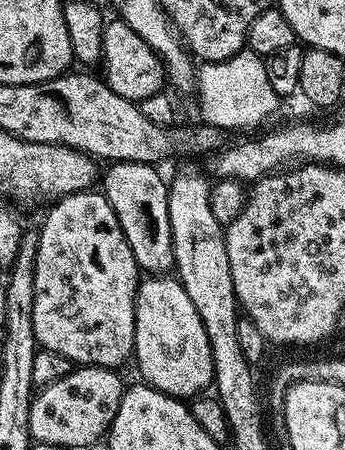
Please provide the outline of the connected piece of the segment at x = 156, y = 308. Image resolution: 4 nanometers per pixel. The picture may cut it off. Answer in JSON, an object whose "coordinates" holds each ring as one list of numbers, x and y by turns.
{"coordinates":[[149,276,137,287,135,363,148,385,173,398,192,399,213,386,213,357,207,328,191,304,191,296,173,276]]}

